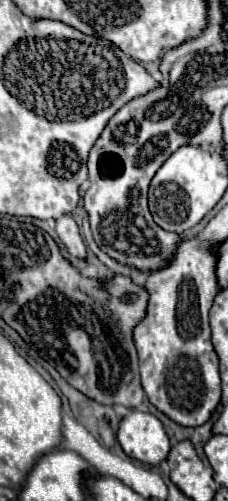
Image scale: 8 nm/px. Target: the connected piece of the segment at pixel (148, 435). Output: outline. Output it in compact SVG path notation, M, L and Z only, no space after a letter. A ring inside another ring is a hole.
M131 409L119 423L117 441L123 451L147 465L159 465L169 453L169 437L161 421L137 409Z

